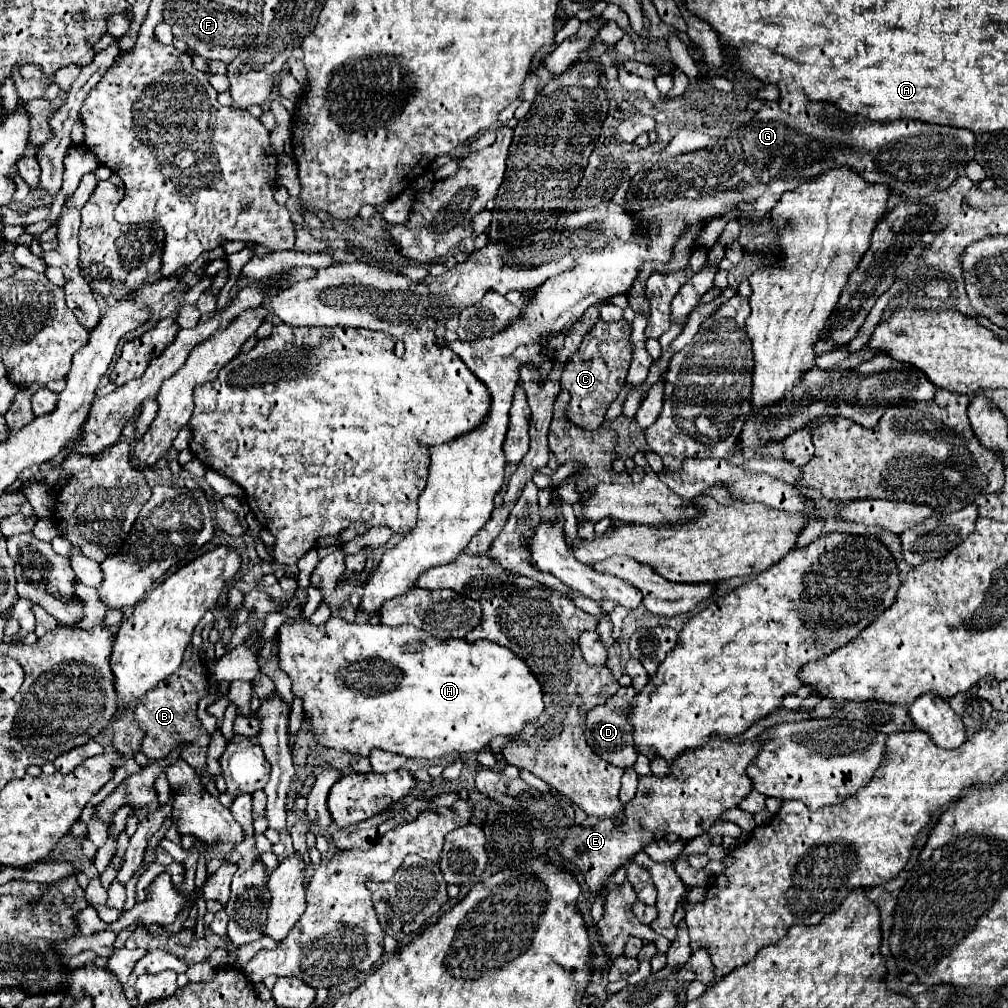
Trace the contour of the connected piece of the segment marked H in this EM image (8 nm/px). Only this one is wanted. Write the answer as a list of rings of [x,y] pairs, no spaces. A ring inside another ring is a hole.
[[[331,617],[323,625],[311,625],[307,621],[295,623],[295,625],[281,625],[277,631],[279,641],[279,667],[285,671],[293,683],[291,693],[293,697],[299,697],[303,701],[303,715],[309,719],[309,731],[315,735],[317,743],[327,749],[345,751],[359,757],[369,757],[373,749],[397,753],[403,757],[421,757],[421,759],[435,759],[443,755],[459,755],[469,751],[481,751],[489,745],[491,737],[505,735],[511,737],[523,729],[523,725],[531,719],[537,719],[539,713],[543,713],[543,693],[539,681],[531,675],[525,661],[515,657],[509,649],[503,649],[497,643],[491,641],[477,641],[475,645],[469,645],[465,639],[435,639],[427,631],[415,627],[415,625],[401,625],[401,627],[387,627],[387,625],[357,625],[349,623],[343,617]]]

